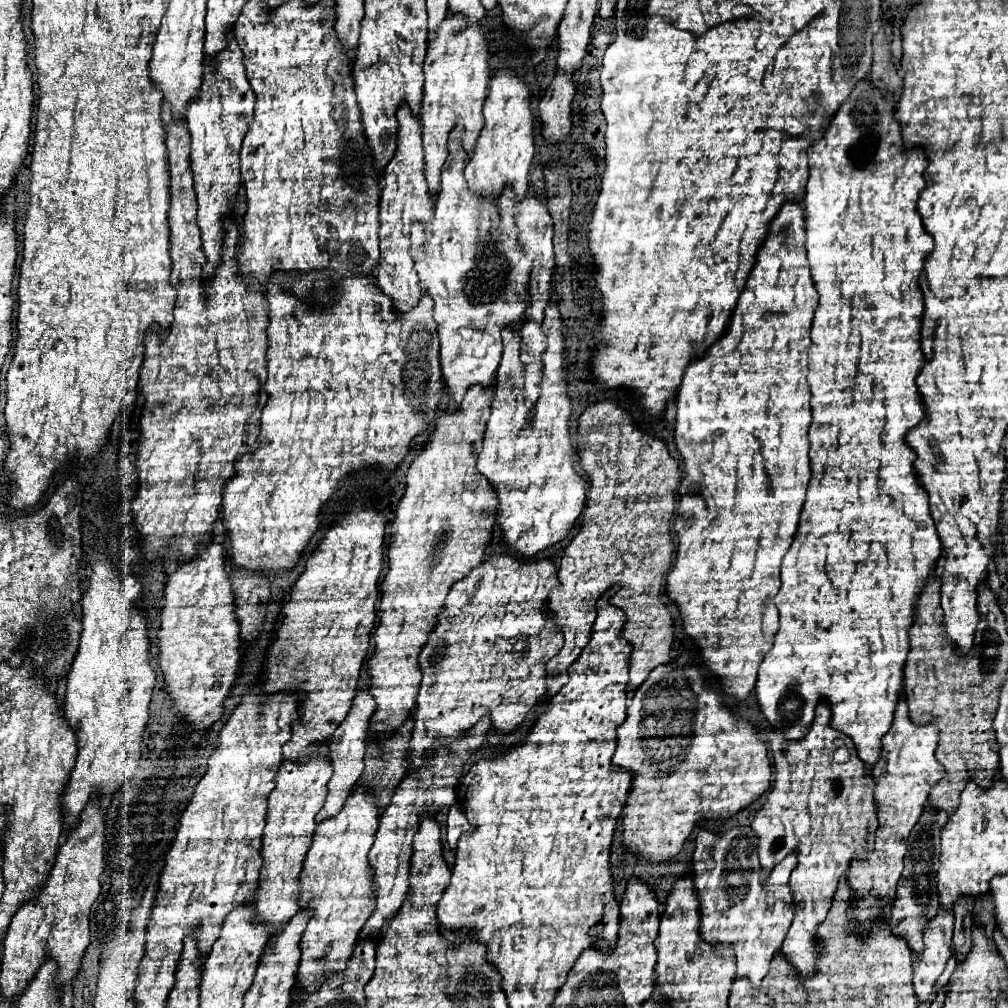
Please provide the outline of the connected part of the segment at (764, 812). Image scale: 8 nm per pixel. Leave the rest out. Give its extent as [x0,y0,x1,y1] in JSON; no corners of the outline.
[751,703,877,903]

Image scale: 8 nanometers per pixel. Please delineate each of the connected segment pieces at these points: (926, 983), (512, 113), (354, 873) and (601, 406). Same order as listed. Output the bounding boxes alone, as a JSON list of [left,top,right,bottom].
[[915,909,953,1003],[465,71,535,199],[295,787,379,995],[547,401,681,699]]

